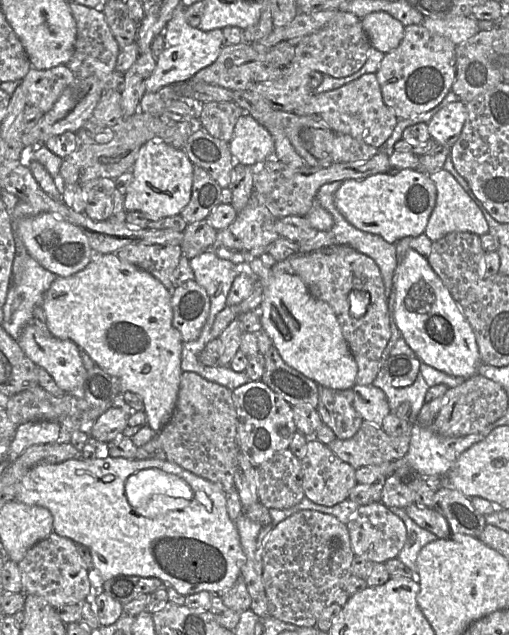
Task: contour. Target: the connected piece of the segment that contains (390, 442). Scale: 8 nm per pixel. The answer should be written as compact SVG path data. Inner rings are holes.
M363 420L358 432L353 437L350 439L336 438L327 446L341 460L350 464L354 469L359 469L405 457L409 449L412 429L413 426L409 427L409 423L407 423L407 431L403 435L390 436L382 429L382 426Z

